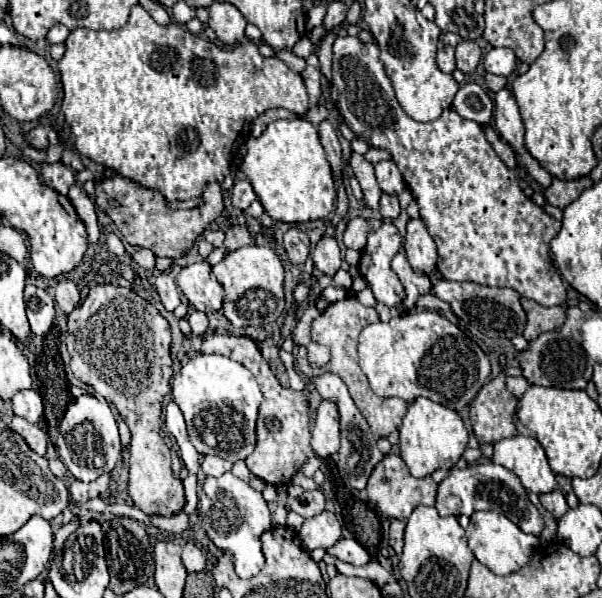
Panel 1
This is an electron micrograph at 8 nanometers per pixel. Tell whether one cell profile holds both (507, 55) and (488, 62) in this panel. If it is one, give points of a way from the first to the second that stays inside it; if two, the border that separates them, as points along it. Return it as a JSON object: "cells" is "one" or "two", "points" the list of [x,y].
{"cells":"one","points":[[499,57]]}

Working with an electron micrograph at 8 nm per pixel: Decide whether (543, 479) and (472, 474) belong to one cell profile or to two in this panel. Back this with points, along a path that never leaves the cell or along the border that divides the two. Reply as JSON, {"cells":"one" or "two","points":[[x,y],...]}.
{"cells":"two","points":[[491,460],[518,475],[523,487],[528,492]]}

